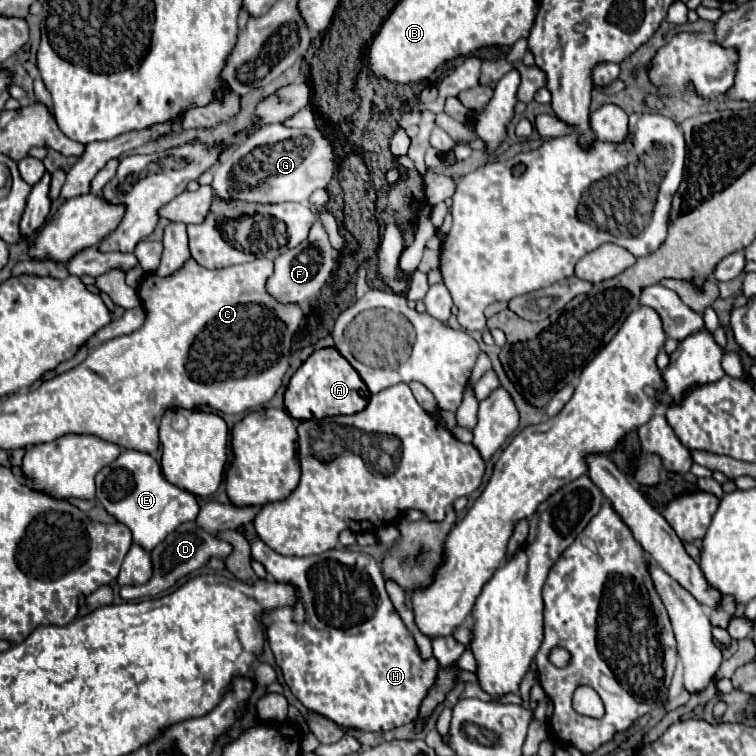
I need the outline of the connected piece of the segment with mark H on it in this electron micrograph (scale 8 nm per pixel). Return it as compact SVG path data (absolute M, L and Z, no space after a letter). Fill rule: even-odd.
M246 525L246 537L252 545L252 557L264 565L272 579L296 587L298 601L270 609L262 615L262 621L276 663L300 703L346 729L390 731L412 723L418 717L420 703L436 683L438 661L434 657L420 657L414 637L386 593L378 561L368 553L348 551L346 547L328 549L310 557L286 557L272 551L262 539L256 539L252 525Z

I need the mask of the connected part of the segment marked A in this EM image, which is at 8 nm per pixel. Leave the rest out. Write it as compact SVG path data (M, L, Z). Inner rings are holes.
M324 347L314 351L292 375L288 389L284 393L284 405L288 413L302 421L302 419L324 419L332 415L352 415L362 411L368 405L370 391L352 369L352 365L334 349L334 347Z

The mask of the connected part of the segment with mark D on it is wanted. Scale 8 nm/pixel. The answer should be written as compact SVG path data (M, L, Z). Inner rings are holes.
M188 521L184 525L180 525L178 529L174 529L152 553L152 567L154 573L150 577L150 581L146 585L134 585L134 587L122 587L120 589L120 597L124 601L136 601L136 599L144 599L144 597L154 597L154 595L162 595L164 591L168 591L170 587L174 587L174 583L178 583L182 577L190 575L192 571L208 565L210 559L218 557L218 559L226 559L232 553L232 545L218 539L214 533L204 531L200 525L196 525L194 521Z

